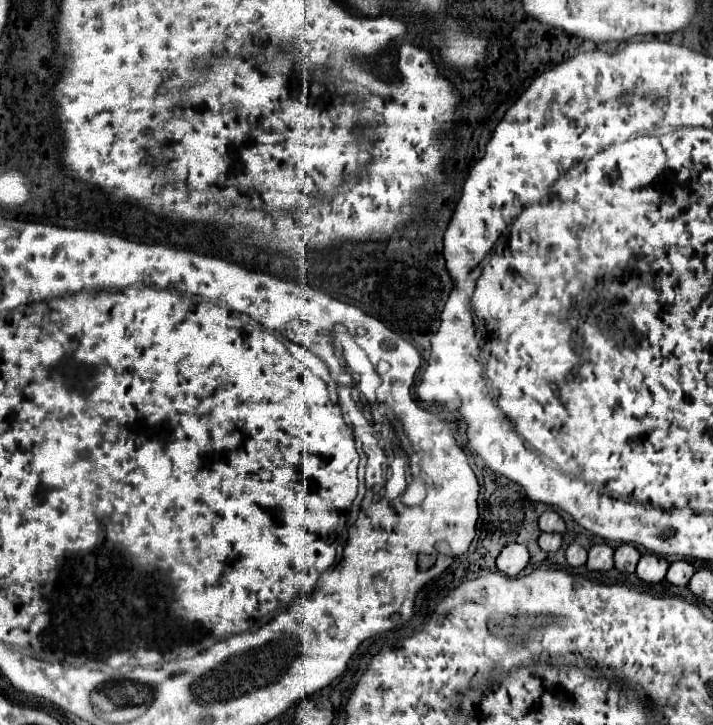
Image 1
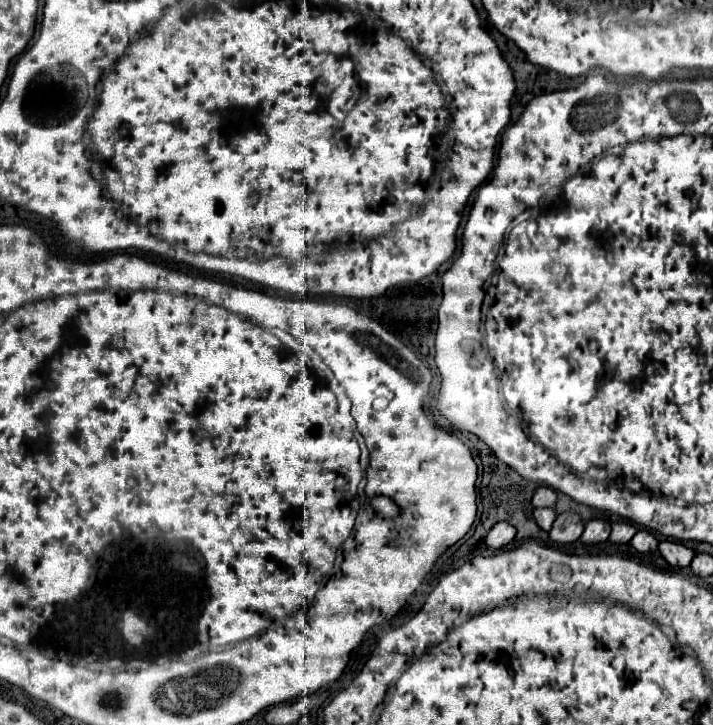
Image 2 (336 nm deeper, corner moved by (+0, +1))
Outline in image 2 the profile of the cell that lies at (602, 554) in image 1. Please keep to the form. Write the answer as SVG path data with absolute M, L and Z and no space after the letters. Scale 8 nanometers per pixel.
M590 520L586 524L586 530L582 534L582 542L584 544L600 544L600 542L606 542L610 536L610 524L604 522L604 520Z

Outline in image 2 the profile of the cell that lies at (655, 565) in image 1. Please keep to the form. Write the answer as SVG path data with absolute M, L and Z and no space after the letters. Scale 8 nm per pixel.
M638 530L638 534L630 540L630 544L638 550L638 552L654 552L654 550L658 550L658 540L656 540L656 536L652 534L652 532L648 532L648 530Z

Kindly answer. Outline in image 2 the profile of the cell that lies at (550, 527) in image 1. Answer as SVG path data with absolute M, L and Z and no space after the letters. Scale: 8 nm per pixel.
M540 486L532 496L534 508L554 508L554 504L556 504L556 492L548 486Z

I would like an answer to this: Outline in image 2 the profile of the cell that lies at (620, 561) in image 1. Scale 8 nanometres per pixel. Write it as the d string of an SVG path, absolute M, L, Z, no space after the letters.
M616 522L612 524L612 534L610 534L610 542L612 544L628 544L634 534L638 532L638 528L634 524L628 524L628 522Z

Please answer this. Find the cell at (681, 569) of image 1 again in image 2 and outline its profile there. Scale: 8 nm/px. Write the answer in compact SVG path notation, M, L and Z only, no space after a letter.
M660 542L660 554L664 556L664 560L670 564L670 566L690 566L692 558L694 558L694 550L684 546L684 544L678 544L678 542Z

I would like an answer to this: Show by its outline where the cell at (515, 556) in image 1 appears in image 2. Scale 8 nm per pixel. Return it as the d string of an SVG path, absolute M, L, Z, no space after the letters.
M498 522L486 536L486 546L492 550L502 550L506 548L516 536L516 528L506 524L506 522Z

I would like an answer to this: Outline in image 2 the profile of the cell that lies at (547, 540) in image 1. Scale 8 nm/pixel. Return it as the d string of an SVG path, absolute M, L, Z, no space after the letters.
M536 508L536 510L534 510L534 518L536 518L536 524L538 524L542 530L550 532L550 528L552 528L552 524L554 524L554 520L556 520L556 512L554 512L552 508Z

